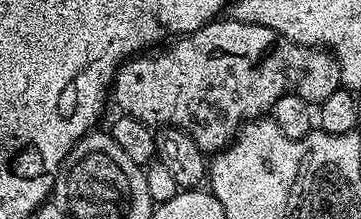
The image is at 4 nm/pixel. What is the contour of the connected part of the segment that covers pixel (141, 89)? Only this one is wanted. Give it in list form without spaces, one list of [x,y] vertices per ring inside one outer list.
[[[218,17],[212,23],[206,23],[204,27],[200,27],[198,31],[186,33],[180,37],[174,38],[173,43],[166,51],[162,49],[153,49],[148,53],[138,53],[132,59],[126,59],[117,69],[117,74],[113,77],[113,86],[111,88],[111,99],[117,102],[117,111],[122,115],[130,115],[139,121],[150,125],[162,127],[178,127],[183,129],[195,141],[195,145],[199,145],[199,149],[206,153],[216,153],[224,151],[234,139],[237,138],[242,127],[246,123],[268,116],[272,112],[275,101],[279,101],[279,97],[284,95],[298,95],[303,97],[303,101],[307,101],[310,105],[320,105],[323,101],[327,101],[327,97],[331,97],[331,93],[342,90],[340,79],[340,69],[337,64],[336,57],[332,51],[322,49],[321,47],[308,47],[307,45],[296,44],[289,41],[287,37],[281,36],[271,28],[265,28],[259,24],[245,24],[243,21],[235,20],[230,17]]]

